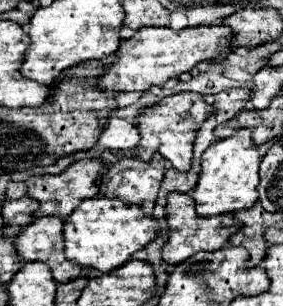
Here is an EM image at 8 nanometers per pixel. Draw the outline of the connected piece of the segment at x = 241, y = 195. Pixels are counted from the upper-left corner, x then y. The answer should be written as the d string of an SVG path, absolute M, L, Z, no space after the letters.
M239 129L235 131L233 137L213 143L203 153L201 177L195 191L191 193L191 197L197 203L197 215L213 217L223 213L235 213L241 209L249 209L253 203L257 203L259 163L261 163L261 155L257 151L257 145L251 139L251 129Z

